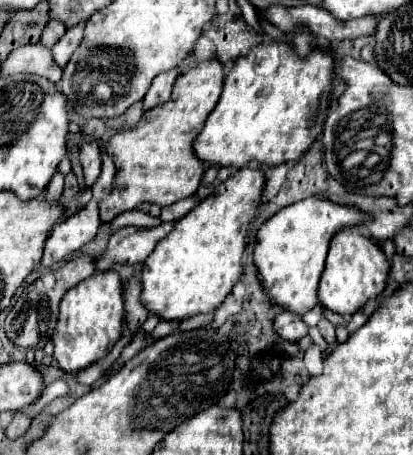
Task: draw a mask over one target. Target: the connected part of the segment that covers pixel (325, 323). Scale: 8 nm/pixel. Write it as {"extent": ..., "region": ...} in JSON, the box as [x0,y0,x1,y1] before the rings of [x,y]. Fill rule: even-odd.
{"extent":[317,318,335,344],"region":[[[323,318],[323,320],[317,324],[317,328],[319,328],[321,336],[327,340],[327,344],[335,344],[335,328],[333,328],[333,324],[331,324],[329,320]]]}

